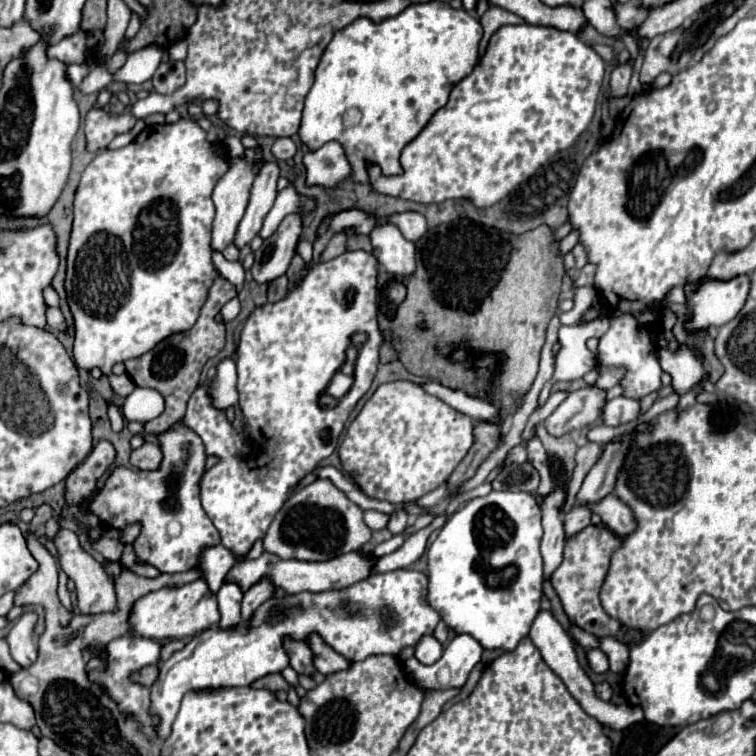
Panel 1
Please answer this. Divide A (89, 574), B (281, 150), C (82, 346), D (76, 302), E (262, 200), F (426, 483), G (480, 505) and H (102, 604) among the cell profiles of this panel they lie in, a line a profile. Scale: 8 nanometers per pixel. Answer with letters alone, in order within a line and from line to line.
A H
B
C D
E
F
G

